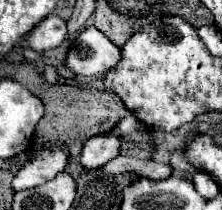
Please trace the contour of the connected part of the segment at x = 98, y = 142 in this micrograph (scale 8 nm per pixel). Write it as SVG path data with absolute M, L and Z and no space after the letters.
M105 133L105 135L97 135L93 139L89 139L79 155L79 163L85 169L95 169L105 165L107 161L111 161L113 157L119 155L119 137L113 133Z

